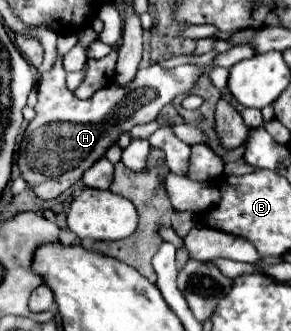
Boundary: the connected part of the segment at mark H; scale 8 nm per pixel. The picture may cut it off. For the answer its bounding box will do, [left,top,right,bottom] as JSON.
[18,34,204,200]

